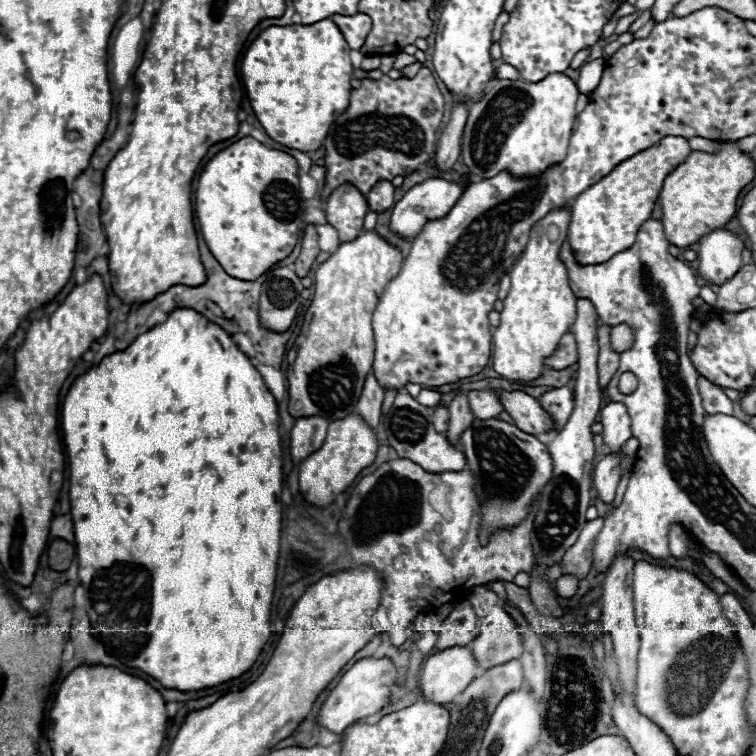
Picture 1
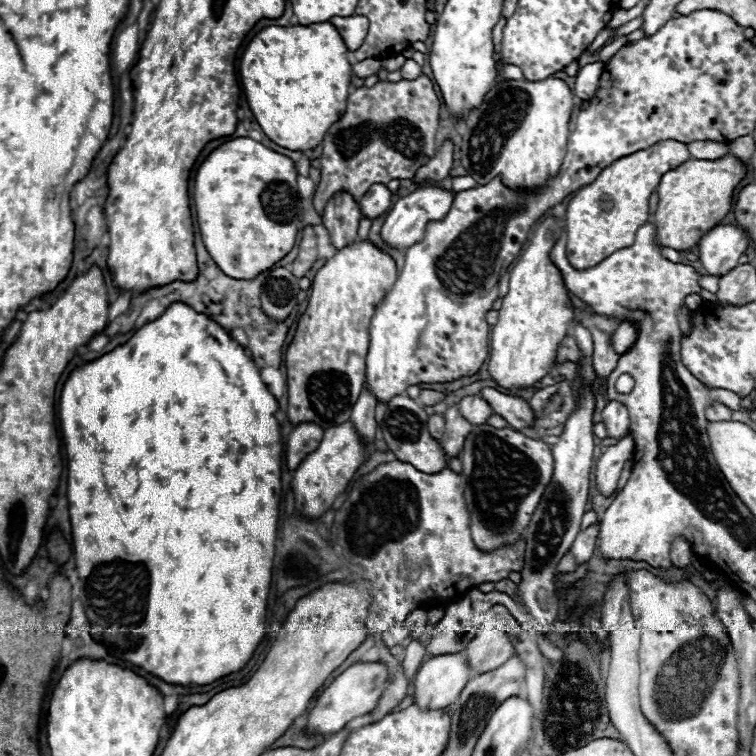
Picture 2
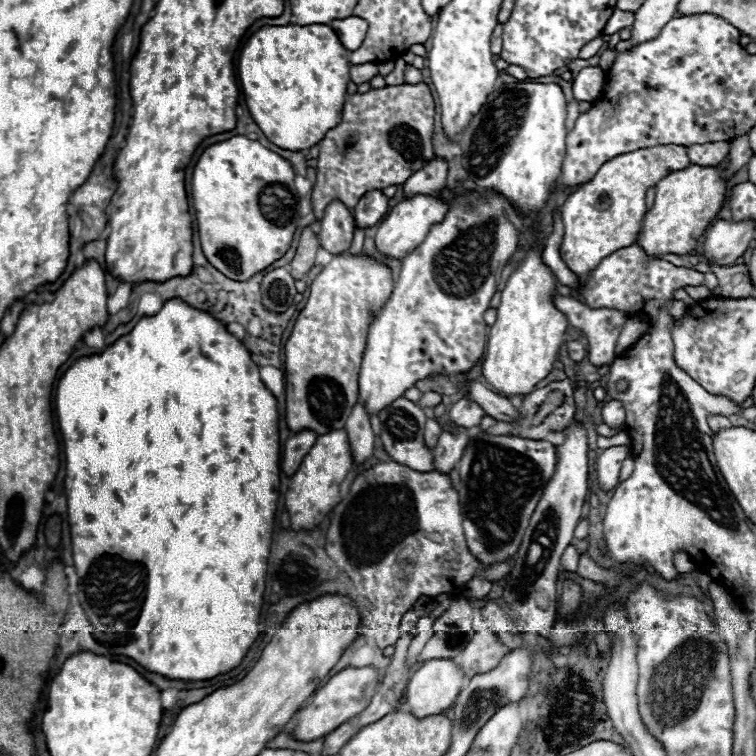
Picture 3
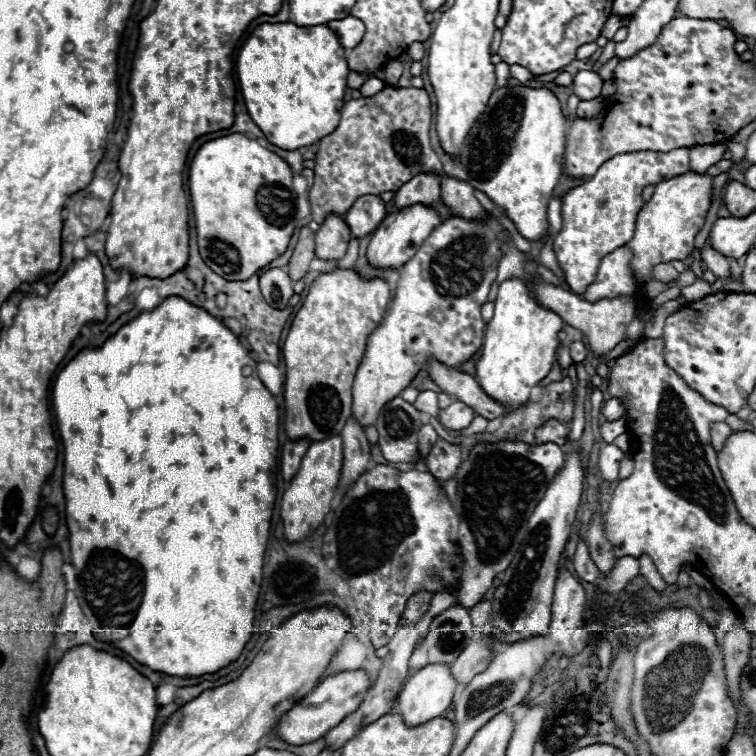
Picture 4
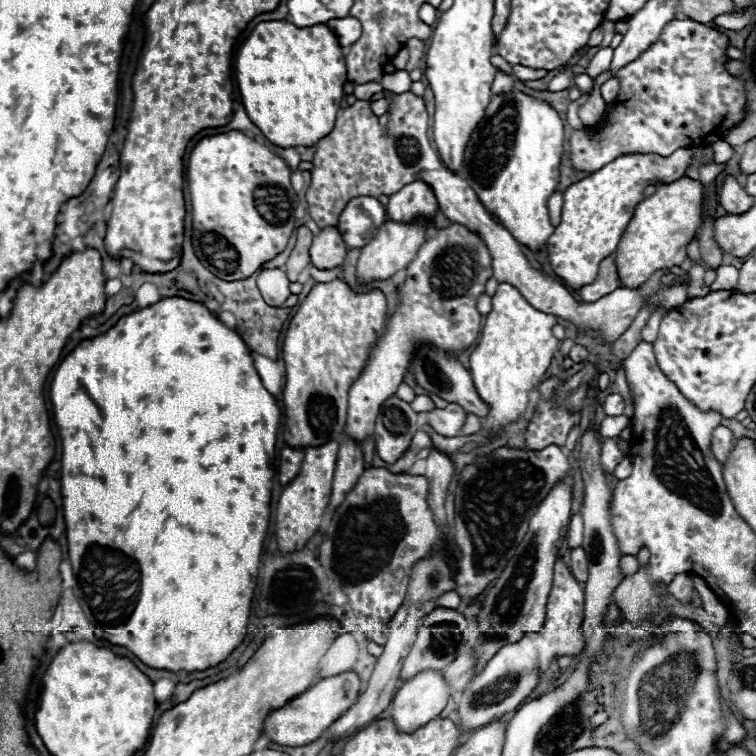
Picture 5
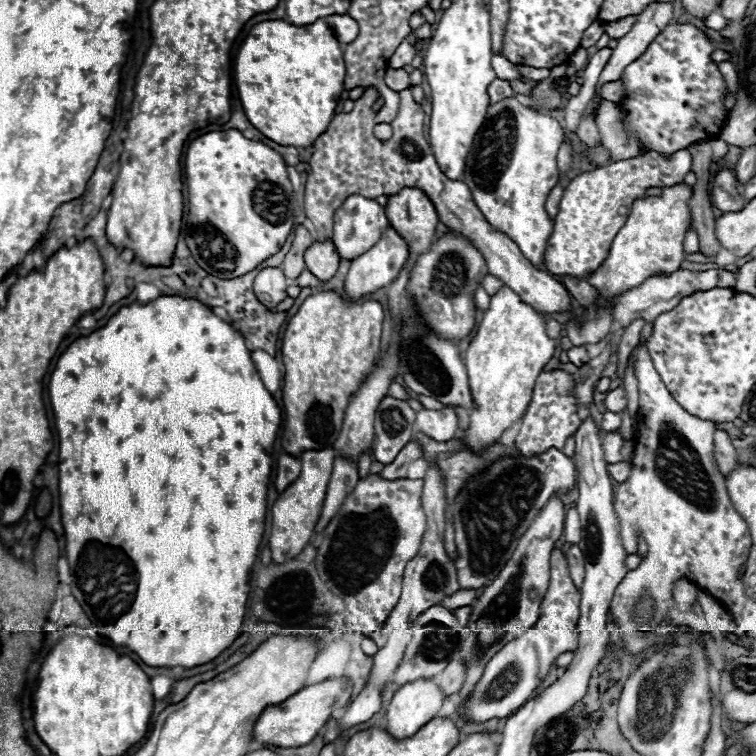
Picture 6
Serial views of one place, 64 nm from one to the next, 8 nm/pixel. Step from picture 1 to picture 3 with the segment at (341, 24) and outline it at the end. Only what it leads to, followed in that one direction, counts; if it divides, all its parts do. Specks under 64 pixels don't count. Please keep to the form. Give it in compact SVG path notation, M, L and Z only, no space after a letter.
M348 16L344 20L332 20L328 26L334 28L346 50L356 50L356 46L360 46L368 30L368 24L356 16Z

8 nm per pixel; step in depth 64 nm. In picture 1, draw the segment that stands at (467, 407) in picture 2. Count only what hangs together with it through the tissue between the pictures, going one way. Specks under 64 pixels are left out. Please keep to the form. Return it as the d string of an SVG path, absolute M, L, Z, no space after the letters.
M474 390L468 394L468 406L478 420L488 420L494 418L502 412L500 402L492 394L492 390Z

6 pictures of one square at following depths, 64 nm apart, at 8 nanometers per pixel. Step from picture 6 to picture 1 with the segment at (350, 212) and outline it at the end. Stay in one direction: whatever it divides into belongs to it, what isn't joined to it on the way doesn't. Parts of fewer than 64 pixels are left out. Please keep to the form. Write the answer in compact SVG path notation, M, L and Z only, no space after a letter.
M380 180L372 186L372 190L366 194L368 200L368 208L372 212L384 212L388 208L392 208L394 204L394 186L388 180Z

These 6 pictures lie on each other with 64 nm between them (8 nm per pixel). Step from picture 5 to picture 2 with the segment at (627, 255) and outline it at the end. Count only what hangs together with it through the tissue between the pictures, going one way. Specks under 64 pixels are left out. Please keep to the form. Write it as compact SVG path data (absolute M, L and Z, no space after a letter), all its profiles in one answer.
M732 154L712 162L690 158L682 166L666 172L656 188L658 208L650 220L656 226L654 242L660 248L674 248L678 252L694 248L698 240L730 212L732 192L744 174L746 166L740 164Z

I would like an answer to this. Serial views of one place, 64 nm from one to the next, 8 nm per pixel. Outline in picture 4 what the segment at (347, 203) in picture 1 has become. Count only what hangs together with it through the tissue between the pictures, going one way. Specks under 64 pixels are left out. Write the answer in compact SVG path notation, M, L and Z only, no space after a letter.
M328 216L326 222L314 236L316 258L322 260L340 260L346 254L350 242L350 230L344 224L342 216Z

